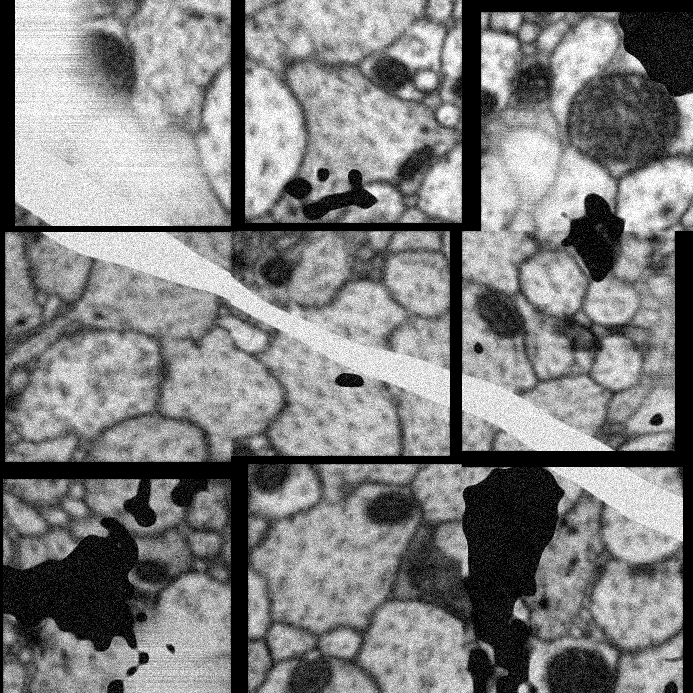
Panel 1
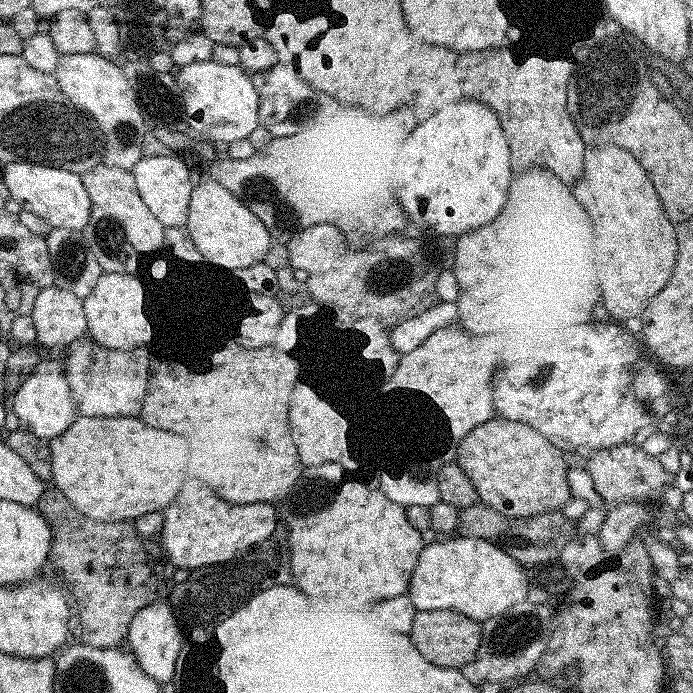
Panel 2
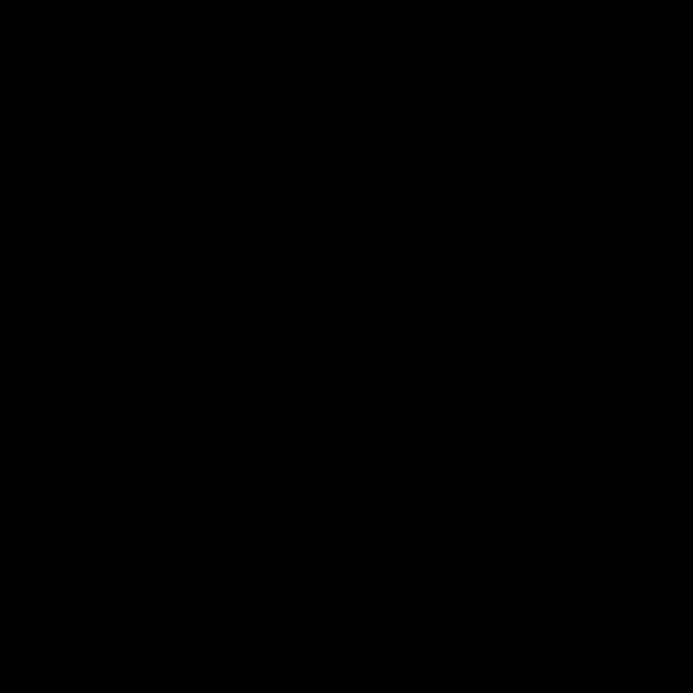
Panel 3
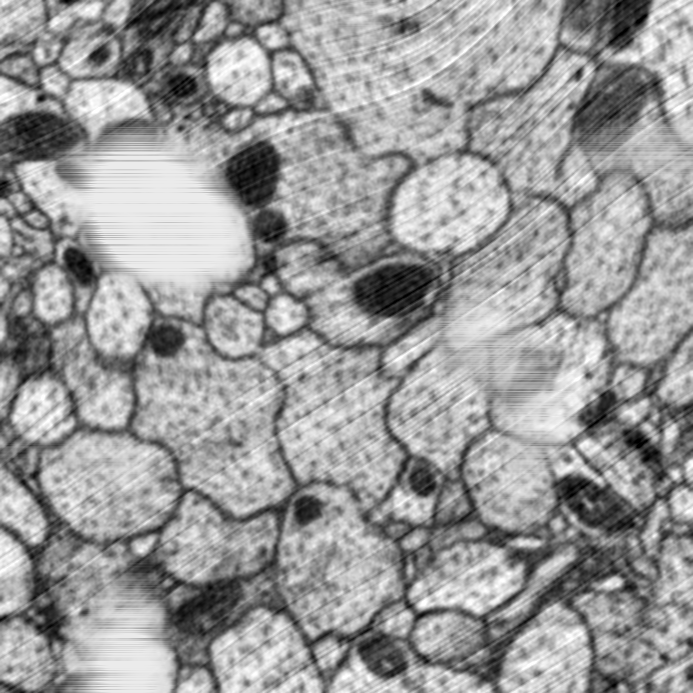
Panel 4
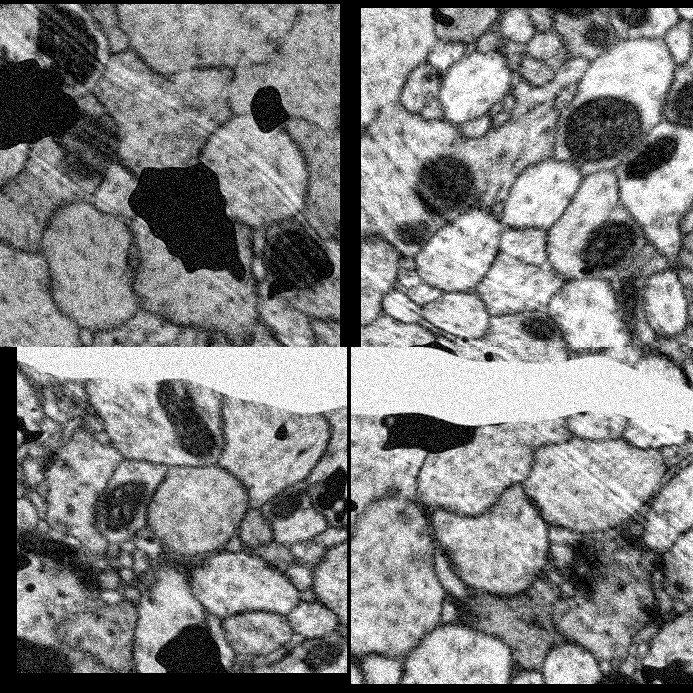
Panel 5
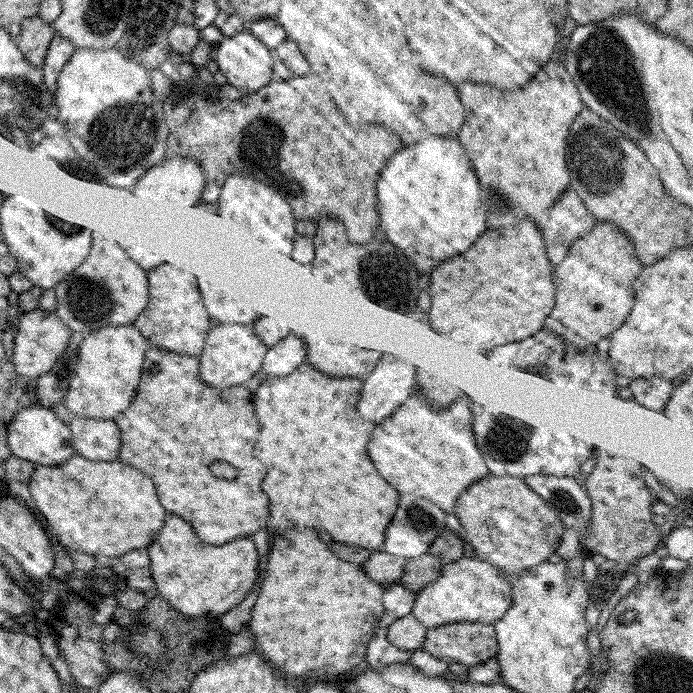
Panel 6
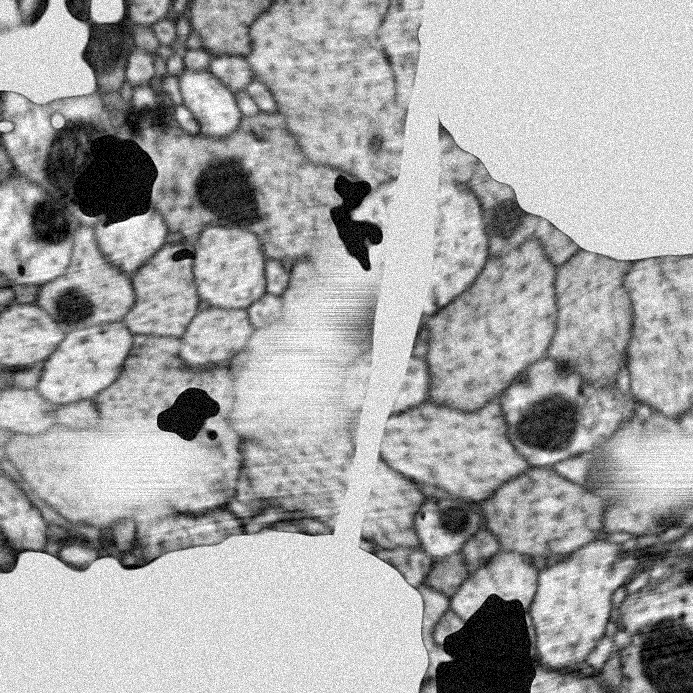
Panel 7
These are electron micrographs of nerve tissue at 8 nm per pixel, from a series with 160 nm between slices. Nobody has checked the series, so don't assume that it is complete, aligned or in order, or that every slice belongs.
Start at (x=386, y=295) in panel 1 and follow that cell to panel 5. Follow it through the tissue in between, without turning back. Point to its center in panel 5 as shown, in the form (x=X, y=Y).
(x=369, y=445)

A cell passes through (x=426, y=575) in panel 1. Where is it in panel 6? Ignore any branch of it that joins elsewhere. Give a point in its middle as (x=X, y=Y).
(x=193, y=646)

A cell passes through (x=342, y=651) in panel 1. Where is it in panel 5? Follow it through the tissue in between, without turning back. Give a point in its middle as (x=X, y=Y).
(x=381, y=676)

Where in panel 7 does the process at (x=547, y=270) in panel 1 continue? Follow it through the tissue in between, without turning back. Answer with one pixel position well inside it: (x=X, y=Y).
(x=89, y=360)

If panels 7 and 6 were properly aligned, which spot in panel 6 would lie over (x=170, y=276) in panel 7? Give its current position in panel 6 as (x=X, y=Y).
(x=177, y=290)

